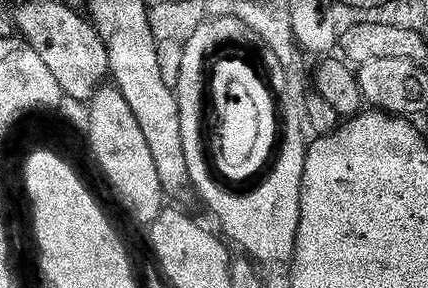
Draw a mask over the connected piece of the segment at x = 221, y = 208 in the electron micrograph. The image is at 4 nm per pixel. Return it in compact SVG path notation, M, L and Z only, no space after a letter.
M223 17L207 20L198 26L182 47L180 78L174 93L177 98L177 114L181 116L181 147L185 150L185 166L189 166L192 189L196 193L199 191L199 196L207 203L208 210L219 219L224 232L222 235L243 251L240 253L246 254L260 265L290 265L295 259L295 243L301 218L301 186L307 157L305 132L295 132L295 128L291 128L291 136L287 136L287 152L283 152L283 160L279 160L275 176L267 180L267 188L259 188L255 196L239 200L239 196L227 196L227 192L219 192L219 188L211 184L211 176L203 172L203 160L199 160L199 132L195 132L195 124L191 124L191 96L199 96L199 88L203 88L203 76L195 76L195 72L191 72L191 59L198 52L241 52L243 56L249 52L263 52L261 39L237 18Z

